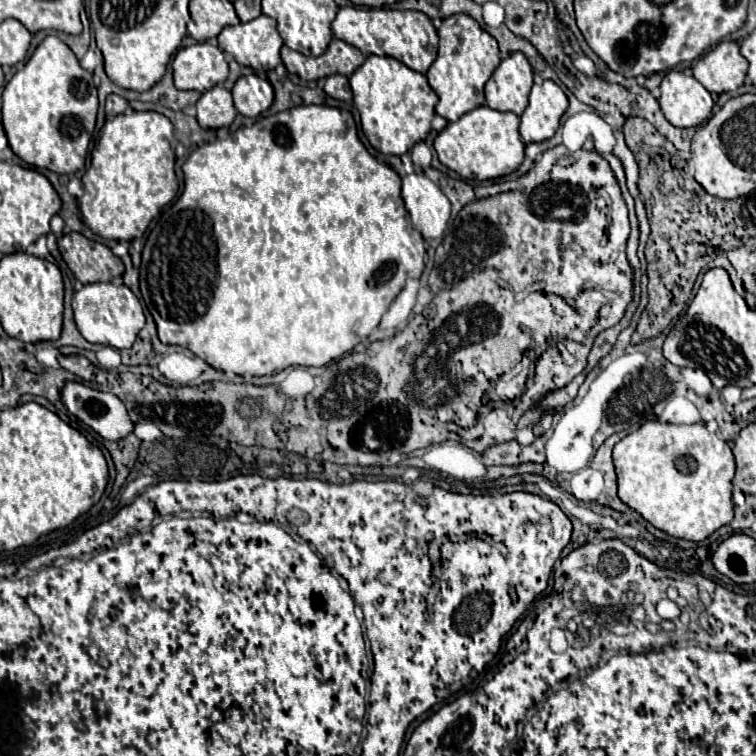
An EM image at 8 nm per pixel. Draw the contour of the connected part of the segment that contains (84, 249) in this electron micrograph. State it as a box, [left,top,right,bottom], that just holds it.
[58,232,124,284]

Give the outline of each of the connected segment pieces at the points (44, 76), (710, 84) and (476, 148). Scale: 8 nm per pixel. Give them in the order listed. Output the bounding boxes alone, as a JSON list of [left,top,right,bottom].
[[2,36,98,174],[692,40,748,92],[434,106,524,180]]

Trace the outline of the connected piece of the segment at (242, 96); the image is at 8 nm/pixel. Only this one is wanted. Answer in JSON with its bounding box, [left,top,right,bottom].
[232,74,274,116]

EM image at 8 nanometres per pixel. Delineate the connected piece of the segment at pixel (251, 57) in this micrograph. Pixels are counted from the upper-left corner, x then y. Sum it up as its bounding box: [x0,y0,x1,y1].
[218,16,282,70]

